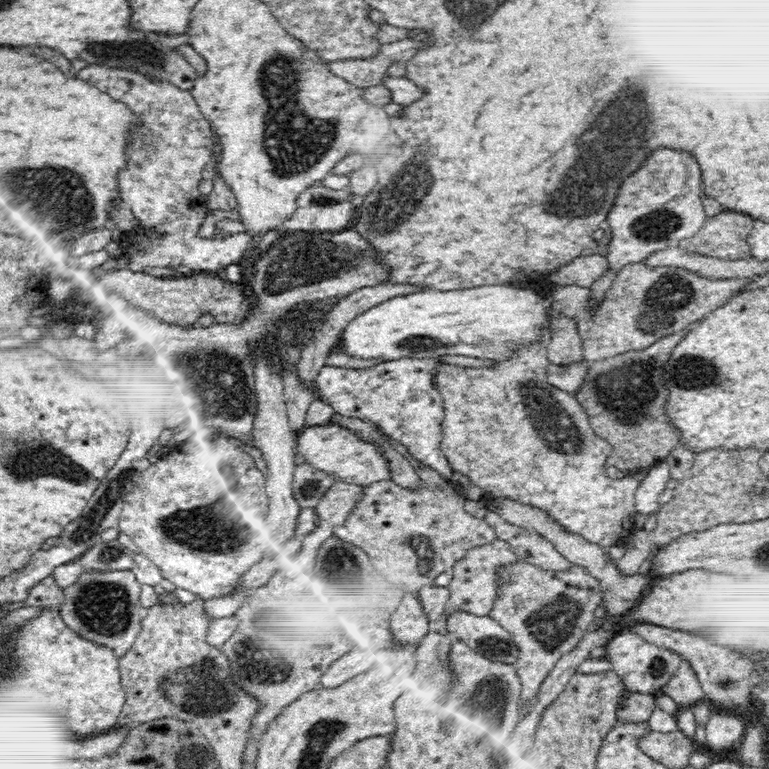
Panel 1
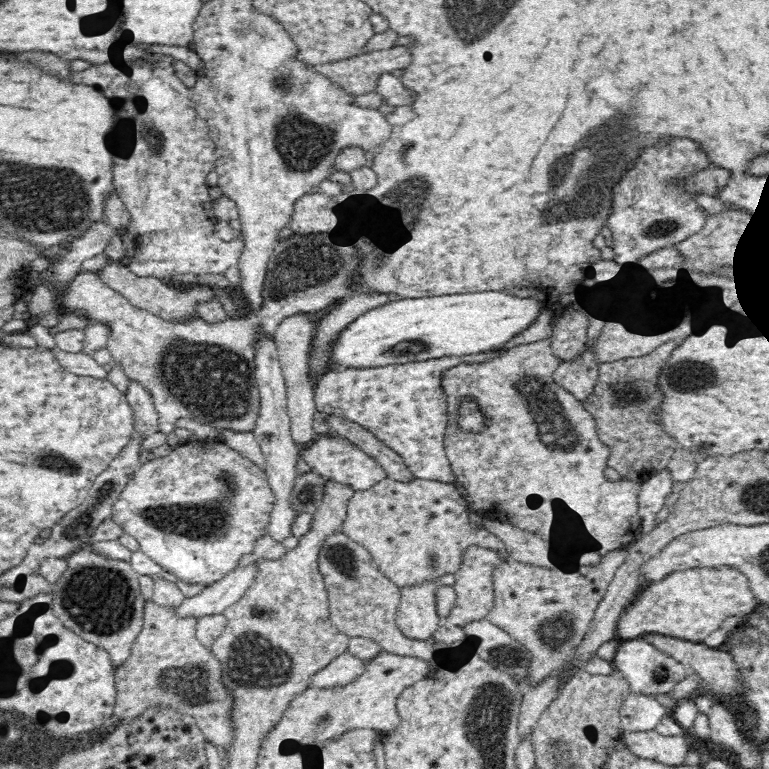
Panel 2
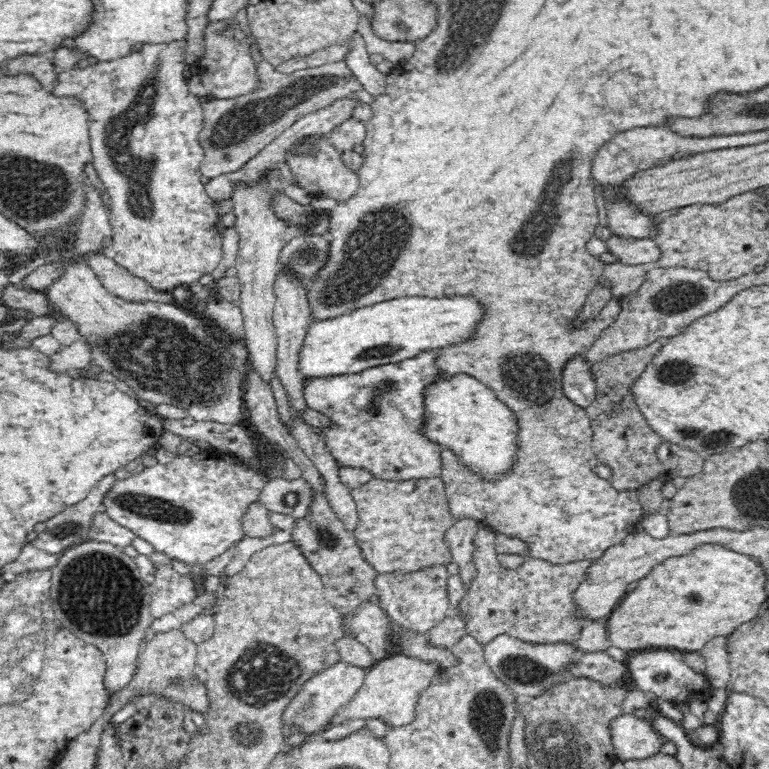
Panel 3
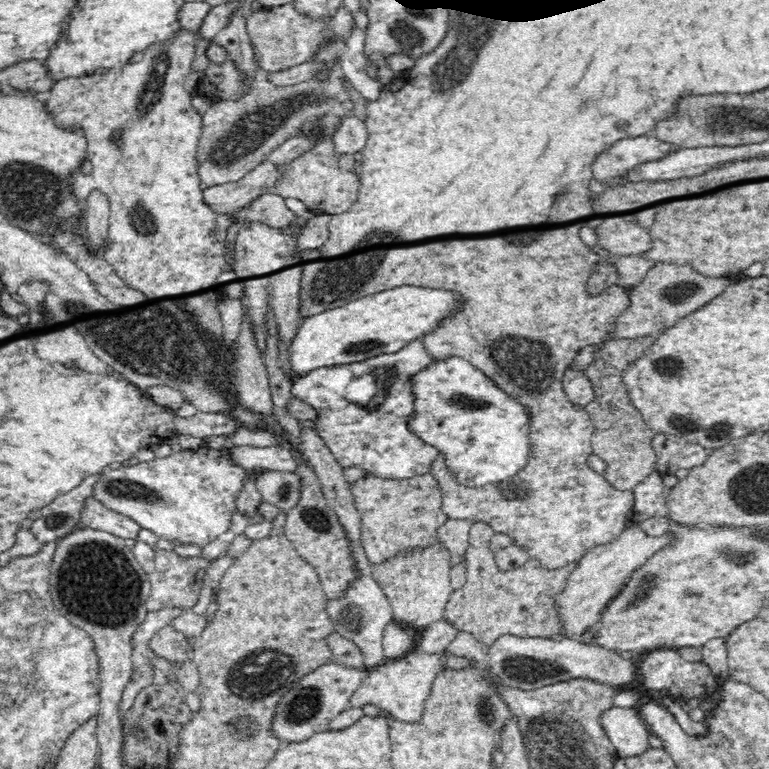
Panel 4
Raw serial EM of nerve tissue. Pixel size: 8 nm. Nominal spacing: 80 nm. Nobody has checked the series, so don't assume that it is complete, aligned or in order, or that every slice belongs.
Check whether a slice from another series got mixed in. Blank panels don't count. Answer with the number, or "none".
none

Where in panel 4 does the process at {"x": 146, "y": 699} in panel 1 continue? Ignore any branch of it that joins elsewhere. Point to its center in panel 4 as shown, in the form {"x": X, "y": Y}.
{"x": 168, "y": 643}

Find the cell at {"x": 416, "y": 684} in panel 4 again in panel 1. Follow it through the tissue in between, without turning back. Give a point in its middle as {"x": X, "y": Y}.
{"x": 293, "y": 758}

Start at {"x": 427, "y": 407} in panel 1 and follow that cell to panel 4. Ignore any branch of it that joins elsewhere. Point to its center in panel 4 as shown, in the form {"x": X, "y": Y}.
{"x": 362, "y": 411}

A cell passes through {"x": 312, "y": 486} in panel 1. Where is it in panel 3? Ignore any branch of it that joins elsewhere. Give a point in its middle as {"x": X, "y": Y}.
{"x": 293, "y": 497}

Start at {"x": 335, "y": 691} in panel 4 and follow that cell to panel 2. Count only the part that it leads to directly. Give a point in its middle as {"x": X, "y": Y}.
{"x": 345, "y": 670}

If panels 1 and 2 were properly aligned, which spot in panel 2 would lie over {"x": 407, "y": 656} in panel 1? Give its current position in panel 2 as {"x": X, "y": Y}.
{"x": 412, "y": 659}

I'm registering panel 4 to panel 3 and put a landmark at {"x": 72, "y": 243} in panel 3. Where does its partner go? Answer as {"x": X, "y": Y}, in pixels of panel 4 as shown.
{"x": 74, "y": 253}

